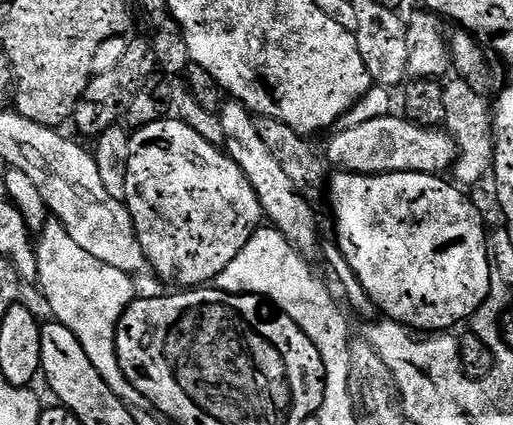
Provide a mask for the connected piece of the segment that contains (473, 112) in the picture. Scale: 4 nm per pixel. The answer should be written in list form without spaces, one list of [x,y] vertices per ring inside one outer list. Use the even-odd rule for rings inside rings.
[[[456,78],[450,79],[450,84],[444,85],[444,102],[446,113],[444,127],[457,144],[458,157],[451,172],[455,174],[454,181],[462,187],[473,186],[493,169],[494,134],[492,107],[488,99],[479,97],[478,92],[471,90],[467,82]]]

